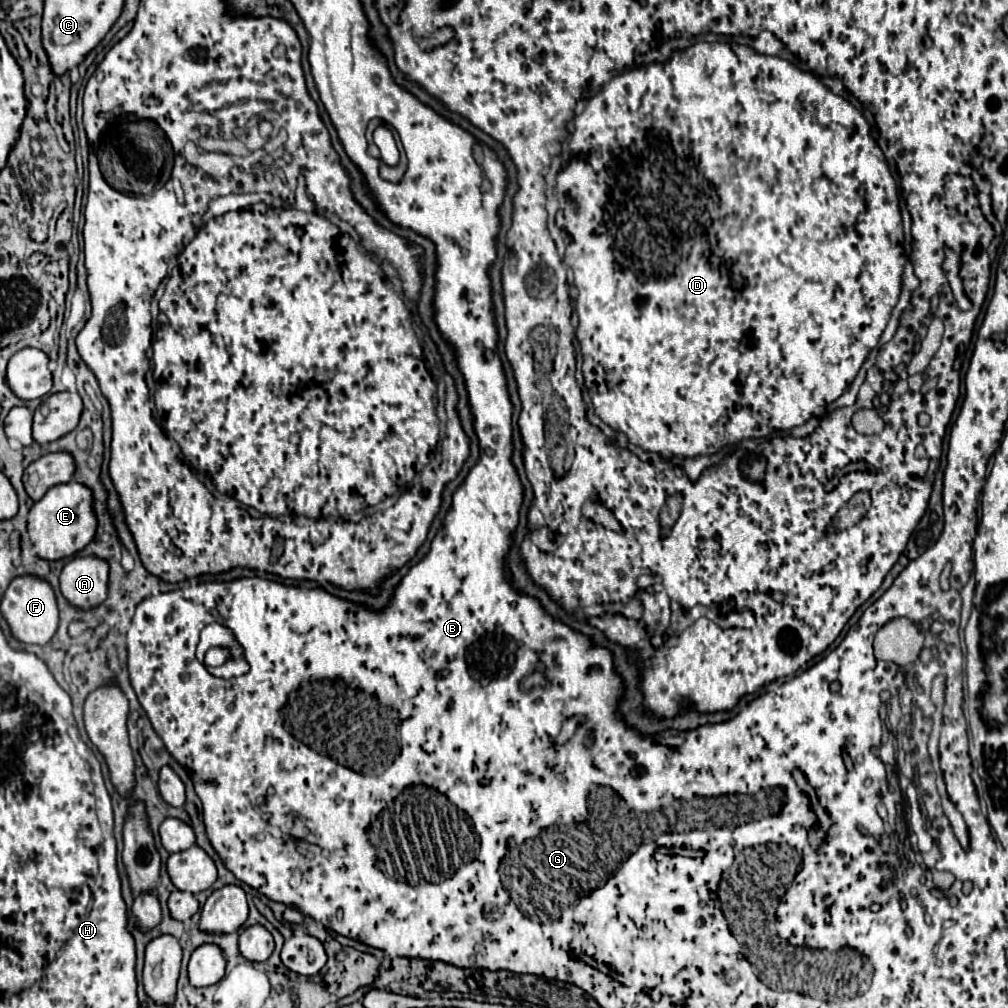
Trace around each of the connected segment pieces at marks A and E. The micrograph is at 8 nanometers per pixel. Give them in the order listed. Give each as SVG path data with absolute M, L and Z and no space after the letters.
M94 555L74 557L60 573L60 589L74 607L90 609L106 599L108 575L108 561Z
M78 481L54 485L40 501L34 503L28 517L28 531L36 553L42 559L64 559L82 551L96 535L98 519L94 513L94 493L90 487Z

